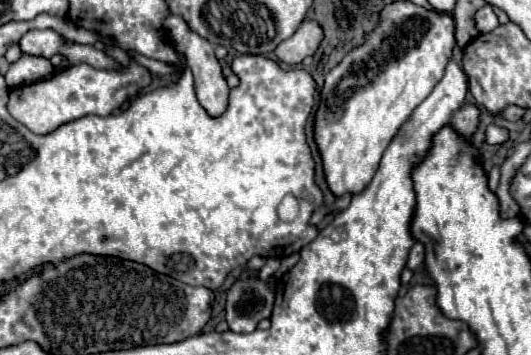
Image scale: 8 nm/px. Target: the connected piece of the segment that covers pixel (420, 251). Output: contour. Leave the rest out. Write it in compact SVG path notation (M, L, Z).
M416 242L414 246L412 246L412 250L410 250L410 256L408 256L408 268L418 268L420 264L424 262L424 244L420 244L420 242Z

